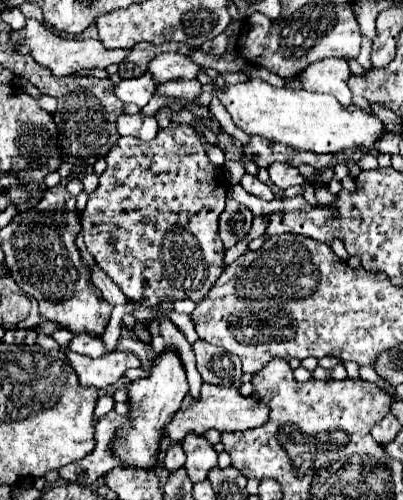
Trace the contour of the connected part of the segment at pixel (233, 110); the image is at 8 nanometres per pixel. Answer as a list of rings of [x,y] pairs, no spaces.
[[[248,80],[234,86],[226,84],[224,90],[220,90],[216,84],[206,84],[202,86],[202,94],[194,100],[194,104],[210,106],[214,96],[218,96],[234,124],[248,136],[262,136],[292,150],[342,152],[354,146],[370,150],[372,142],[384,132],[384,124],[376,116],[366,114],[356,106],[342,106],[330,94],[310,94],[300,88],[292,90],[286,86],[274,88],[264,80]]]

